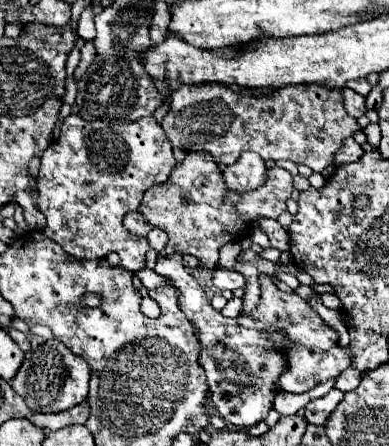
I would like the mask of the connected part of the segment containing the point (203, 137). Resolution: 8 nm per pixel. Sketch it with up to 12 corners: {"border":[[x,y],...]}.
{"border":[[180,85],[172,147],[232,165],[242,151],[312,171],[362,127],[342,89],[248,97]]}

